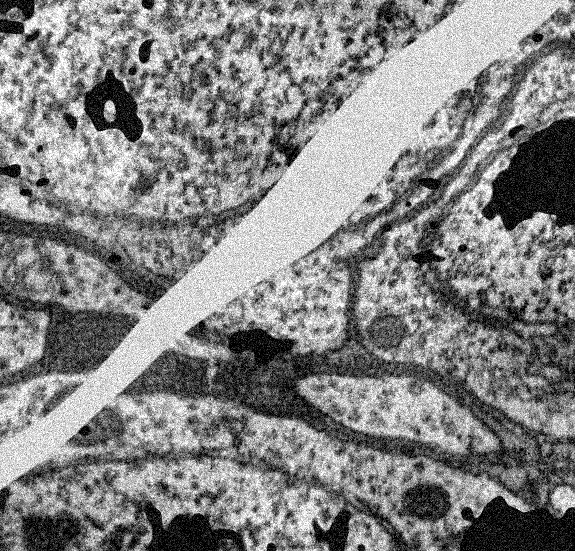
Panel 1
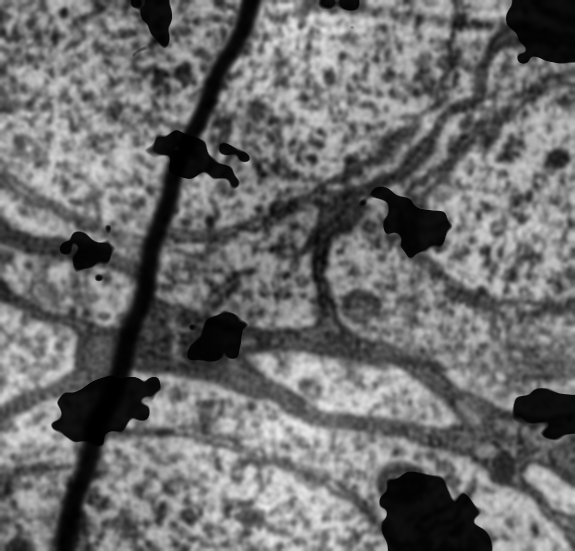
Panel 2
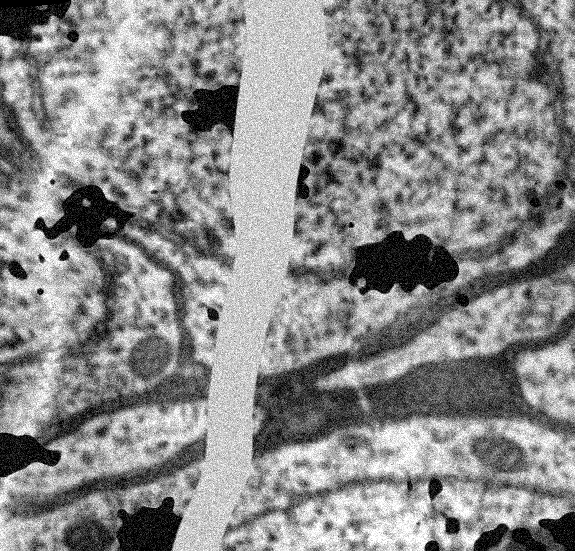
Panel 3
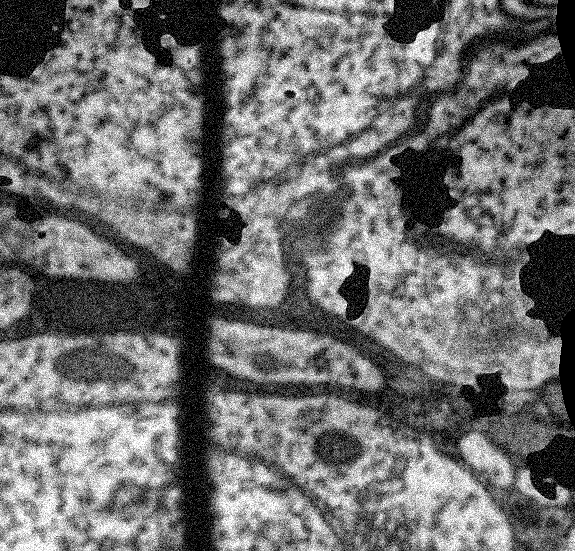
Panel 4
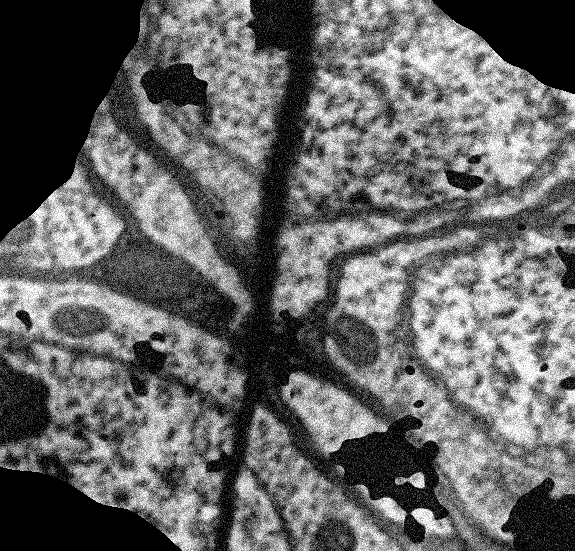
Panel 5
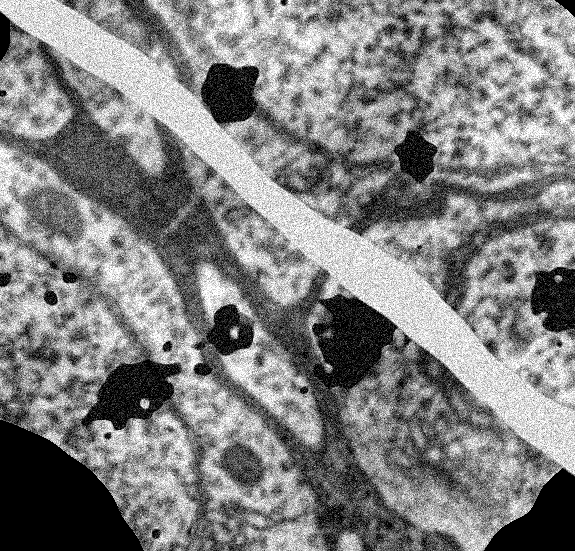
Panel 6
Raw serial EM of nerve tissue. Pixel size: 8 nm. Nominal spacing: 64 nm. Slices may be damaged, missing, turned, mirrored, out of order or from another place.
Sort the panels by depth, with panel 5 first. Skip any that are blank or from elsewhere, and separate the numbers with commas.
5, 3, 1, 2, 6, 4

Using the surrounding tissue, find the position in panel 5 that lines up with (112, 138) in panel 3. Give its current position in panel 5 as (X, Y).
(460, 153)

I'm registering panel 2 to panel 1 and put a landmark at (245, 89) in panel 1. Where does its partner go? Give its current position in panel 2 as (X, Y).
(238, 101)

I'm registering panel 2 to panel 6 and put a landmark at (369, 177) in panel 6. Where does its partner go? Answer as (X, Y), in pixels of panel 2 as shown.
(299, 225)

